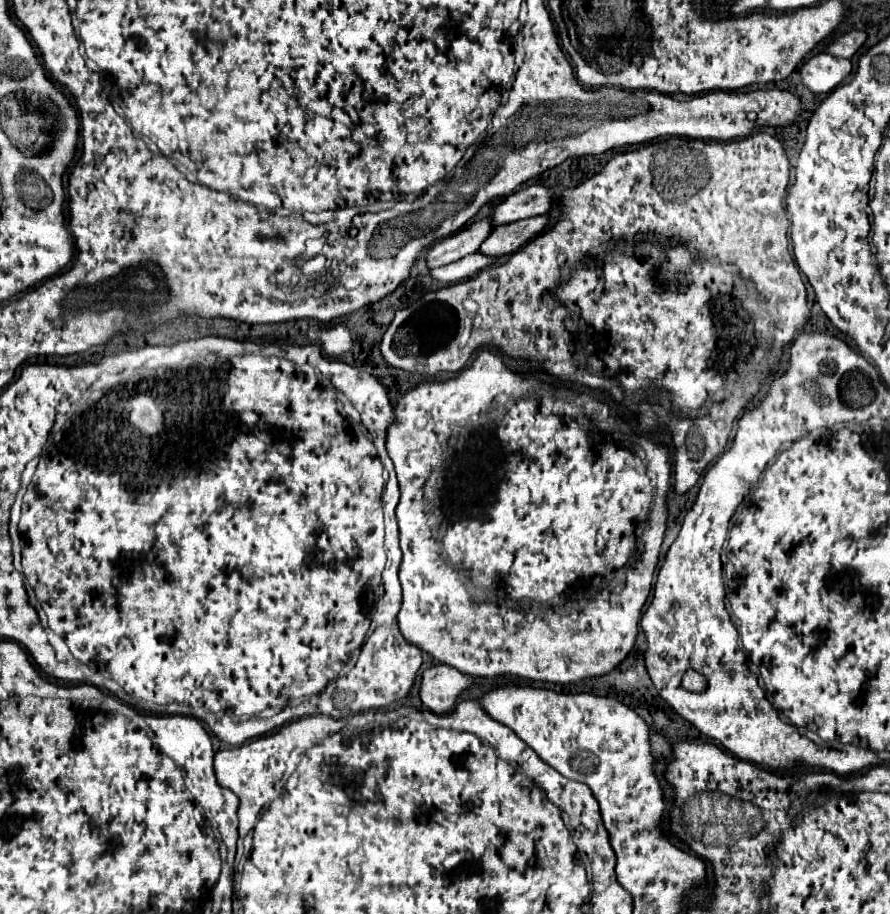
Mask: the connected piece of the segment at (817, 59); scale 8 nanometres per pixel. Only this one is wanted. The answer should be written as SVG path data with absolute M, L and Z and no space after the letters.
M821 52L801 68L801 80L811 92L823 94L837 88L851 74L851 68L851 60Z

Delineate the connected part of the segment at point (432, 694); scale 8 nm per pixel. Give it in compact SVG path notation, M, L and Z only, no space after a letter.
M435 664L421 676L421 702L435 714L449 712L457 698L473 686L473 678L447 664Z

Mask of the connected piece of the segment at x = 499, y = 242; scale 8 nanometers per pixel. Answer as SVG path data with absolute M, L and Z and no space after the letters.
M535 216L535 218L525 218L517 220L511 224L497 226L491 236L481 244L479 252L487 256L503 256L519 250L523 244L527 244L531 238L541 234L549 224L549 216Z

